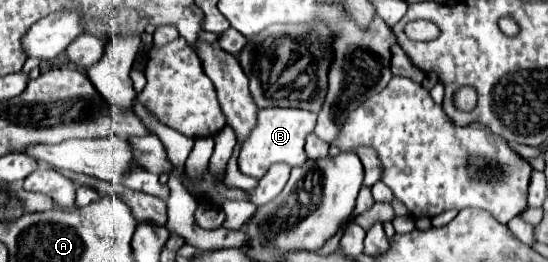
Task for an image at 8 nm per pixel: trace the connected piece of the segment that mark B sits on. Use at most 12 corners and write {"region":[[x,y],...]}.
{"region":[[260,109],[240,149],[240,171],[262,177],[274,163],[306,161],[316,113]]}

